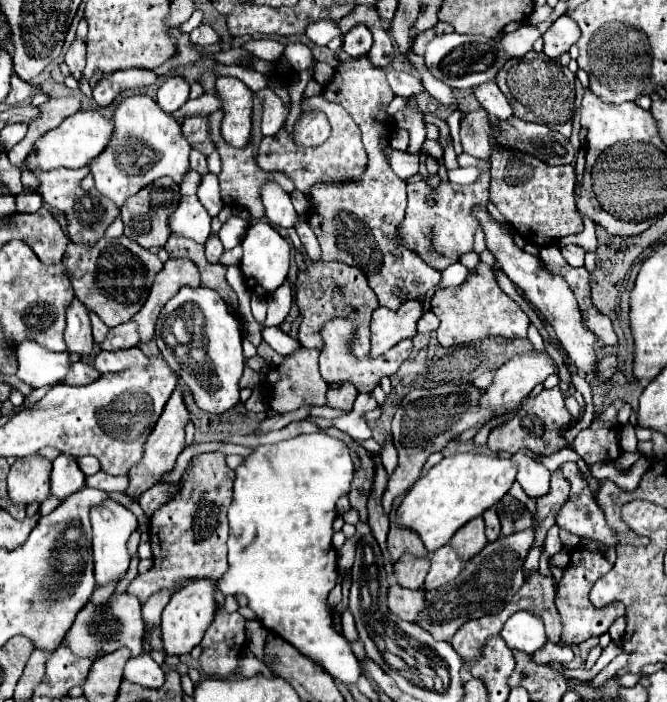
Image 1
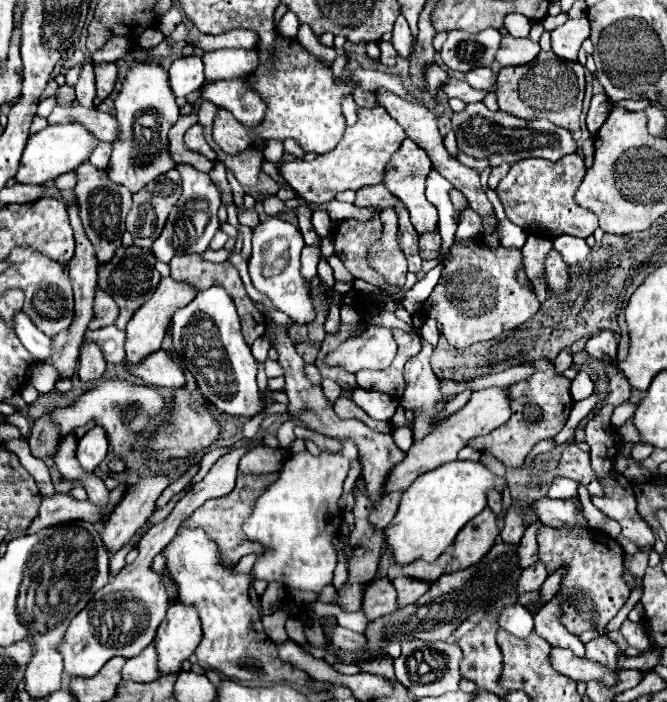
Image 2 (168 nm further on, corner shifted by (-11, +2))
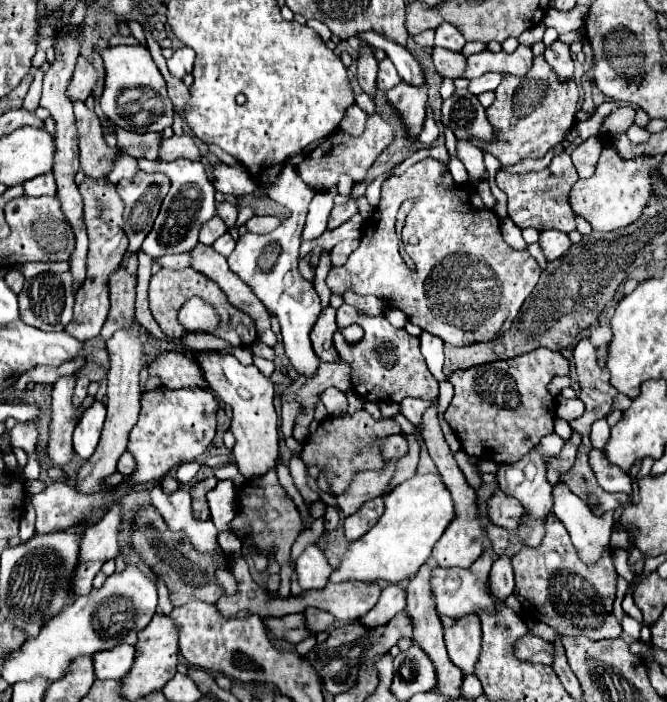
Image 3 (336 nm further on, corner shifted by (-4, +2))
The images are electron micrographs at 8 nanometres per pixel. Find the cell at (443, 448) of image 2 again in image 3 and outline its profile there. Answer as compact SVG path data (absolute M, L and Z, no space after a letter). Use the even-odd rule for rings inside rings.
M391 459L387 463L387 467L381 469L381 471L363 471L363 473L357 473L353 477L353 483L349 483L349 487L341 495L337 495L339 511L345 517L353 515L355 511L359 511L359 507L365 501L383 495L387 485L389 485L389 479L393 477L395 463L397 463L397 459Z

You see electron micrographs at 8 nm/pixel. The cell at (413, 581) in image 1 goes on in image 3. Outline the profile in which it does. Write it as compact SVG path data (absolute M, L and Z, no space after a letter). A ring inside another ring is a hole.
M389 585L383 589L377 605L359 619L359 623L363 627L379 627L385 625L389 619L393 619L393 615L401 613L405 609L405 591L397 585Z

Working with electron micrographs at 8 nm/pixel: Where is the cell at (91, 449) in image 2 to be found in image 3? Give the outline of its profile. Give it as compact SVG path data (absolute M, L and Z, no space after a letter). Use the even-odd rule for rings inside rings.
M95 401L87 407L77 423L77 431L73 433L73 449L81 459L89 459L97 449L101 427L105 423L105 405Z

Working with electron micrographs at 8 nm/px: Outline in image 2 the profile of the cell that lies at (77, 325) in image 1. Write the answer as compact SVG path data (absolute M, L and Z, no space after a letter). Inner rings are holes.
M84 341L80 347L80 361L78 361L78 377L82 381L94 381L104 375L106 361L100 347L92 341Z

